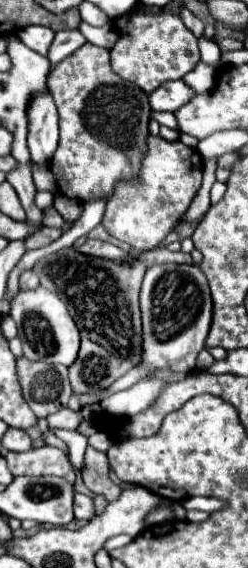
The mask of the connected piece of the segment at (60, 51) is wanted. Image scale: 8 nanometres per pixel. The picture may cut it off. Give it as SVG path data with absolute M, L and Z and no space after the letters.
M61 31L55 35L55 41L49 49L49 61L51 67L55 67L61 59L65 59L67 55L71 55L75 49L79 49L81 45L85 45L87 39L79 33L79 31Z

